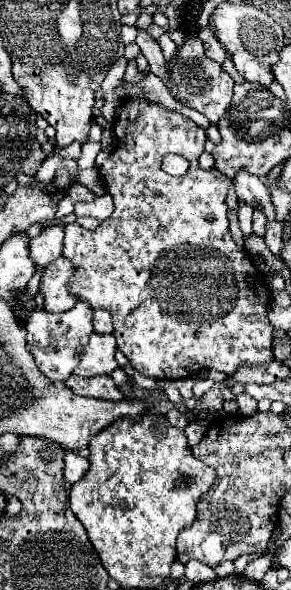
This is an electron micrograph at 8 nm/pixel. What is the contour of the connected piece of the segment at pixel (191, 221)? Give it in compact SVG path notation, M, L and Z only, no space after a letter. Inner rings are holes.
M132 98L120 106L114 134L118 146L100 166L106 192L114 198L112 216L96 230L86 230L76 222L64 228L62 256L74 266L74 278L68 282L70 294L86 300L92 310L104 308L112 314L118 348L136 372L154 380L180 380L210 368L234 374L242 362L272 362L272 326L266 316L270 304L268 290L246 282L254 274L252 260L234 244L228 230L226 196L232 180L214 176L198 166L198 156L206 142L204 128L160 104ZM168 152L190 160L190 168L182 178L160 170L162 158Z

